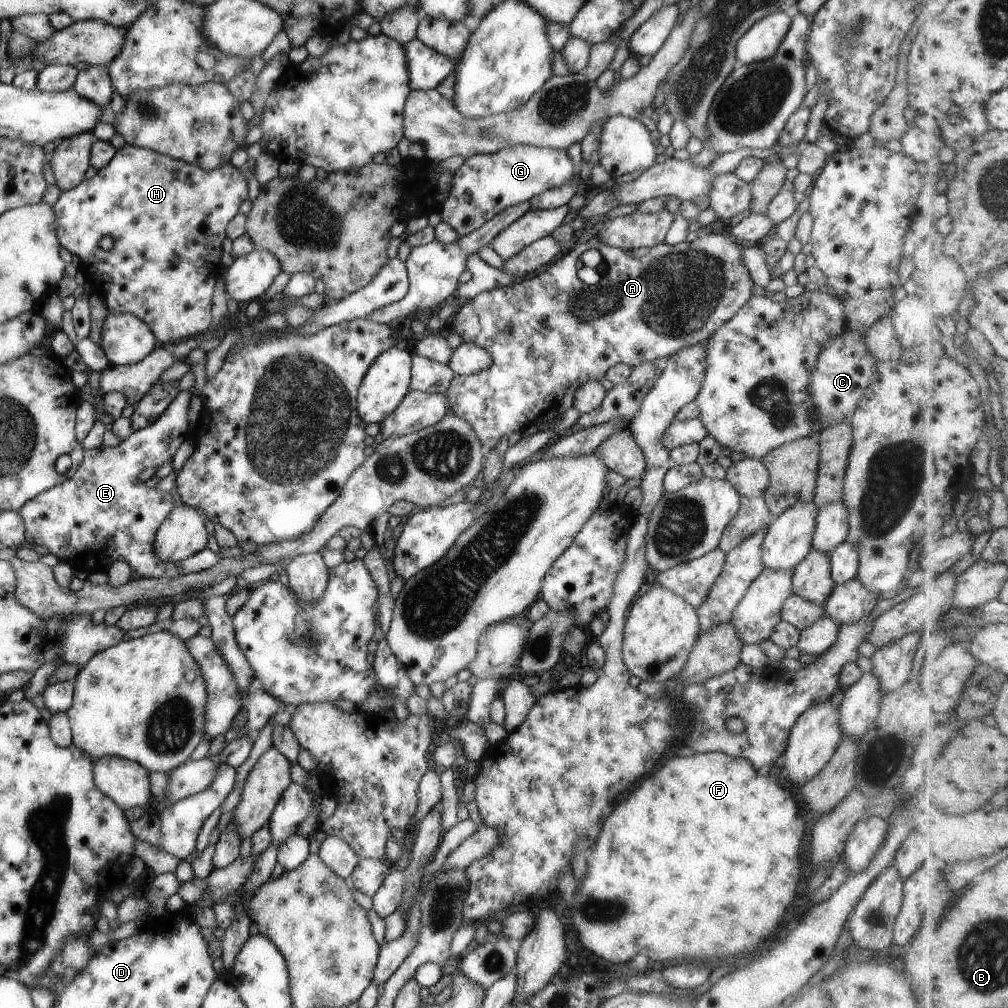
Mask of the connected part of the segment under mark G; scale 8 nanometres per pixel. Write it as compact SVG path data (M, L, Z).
M516 144L494 153L471 155L453 173L446 201L437 211L460 237L513 205L530 201L545 190L566 185L576 178L576 166L566 149Z

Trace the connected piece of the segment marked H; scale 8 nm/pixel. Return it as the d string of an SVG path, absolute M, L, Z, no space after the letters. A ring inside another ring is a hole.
M125 145L121 150L117 150L116 155L105 165L94 178L85 179L81 184L68 191L62 191L60 198L52 209L56 218L56 231L59 244L66 248L72 255L80 258L80 267L88 280L87 286L92 287L92 292L100 292L105 298L108 311L115 314L132 314L141 319L152 330L156 338L157 346L166 344L176 344L176 342L189 337L204 335L214 318L212 318L212 297L216 281L223 274L223 266L227 263L227 258L223 252L222 245L226 236L228 223L237 215L241 204L248 199L250 184L242 172L235 168L230 162L223 163L220 167L212 171L206 171L198 165L184 163L179 159L166 157L158 152ZM110 236L114 241L114 246L110 250L100 248L102 238Z

